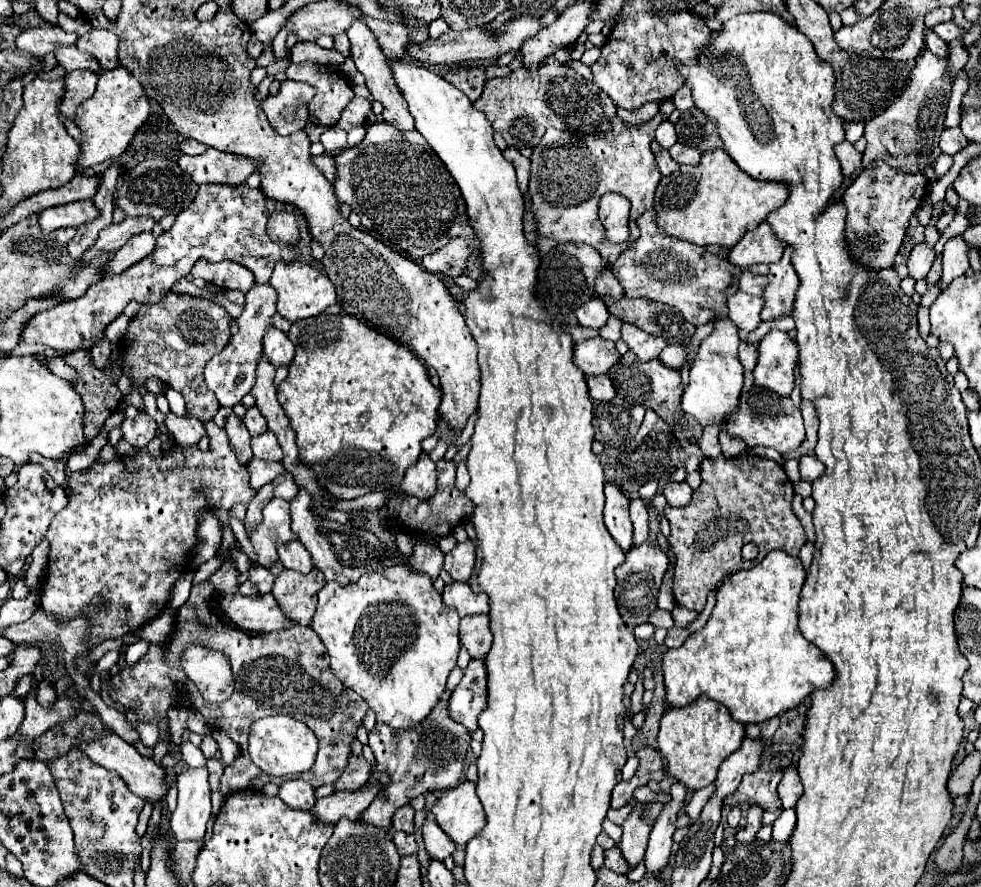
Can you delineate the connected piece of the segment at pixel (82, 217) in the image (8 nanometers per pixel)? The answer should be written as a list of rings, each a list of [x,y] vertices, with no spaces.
[[[80,200],[78,204],[64,204],[58,208],[48,208],[46,212],[40,212],[40,228],[46,232],[58,230],[58,228],[78,228],[80,224],[88,224],[100,216],[98,208],[92,200]]]

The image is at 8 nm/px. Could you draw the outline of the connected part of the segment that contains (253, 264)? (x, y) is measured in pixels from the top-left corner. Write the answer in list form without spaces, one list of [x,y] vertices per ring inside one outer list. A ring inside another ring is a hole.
[[[202,184],[194,202],[176,216],[176,222],[170,230],[156,238],[156,248],[138,264],[130,266],[122,274],[106,274],[98,284],[90,286],[86,296],[78,300],[66,300],[54,306],[48,312],[40,312],[30,320],[26,332],[22,334],[22,342],[40,342],[64,352],[74,352],[80,348],[90,348],[104,338],[106,326],[122,314],[128,302],[138,300],[138,304],[156,304],[160,302],[170,288],[186,278],[192,266],[206,258],[208,262],[232,260],[244,264],[254,272],[258,284],[268,284],[276,262],[306,262],[314,268],[322,270],[322,262],[314,260],[310,254],[310,226],[308,220],[294,204],[276,202],[262,194],[260,188],[252,190],[246,184],[228,186],[228,184]],[[274,210],[290,210],[298,214],[302,240],[298,242],[298,252],[290,252],[290,248],[278,248],[278,244],[270,242],[266,236],[266,220],[274,214]],[[302,246],[302,248],[300,248]]]

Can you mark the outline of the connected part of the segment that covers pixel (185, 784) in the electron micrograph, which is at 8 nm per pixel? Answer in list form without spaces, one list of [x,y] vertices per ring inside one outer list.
[[[188,768],[176,778],[178,806],[170,818],[176,840],[202,840],[210,818],[210,786],[206,768]]]

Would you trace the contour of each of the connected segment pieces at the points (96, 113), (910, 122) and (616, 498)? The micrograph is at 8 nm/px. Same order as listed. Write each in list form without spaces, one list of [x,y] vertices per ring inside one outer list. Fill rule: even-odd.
[[[122,66],[114,70],[104,70],[98,78],[94,96],[76,108],[74,122],[82,134],[80,158],[76,160],[76,166],[90,168],[104,160],[118,158],[130,144],[134,132],[148,120],[148,116],[150,116],[150,104],[138,80]]]
[[[924,50],[918,58],[916,64],[910,72],[910,76],[906,78],[906,86],[902,88],[902,92],[890,102],[888,108],[884,108],[880,114],[872,116],[866,122],[866,152],[864,152],[864,164],[862,168],[866,168],[866,164],[870,164],[872,160],[884,160],[886,164],[890,164],[894,170],[898,172],[924,172],[928,174],[936,162],[936,158],[940,156],[940,148],[938,148],[938,136],[944,130],[944,118],[946,118],[946,106],[952,94],[952,78],[948,74],[948,58],[940,58],[936,54],[932,54],[930,50]]]
[[[606,484],[604,488],[606,494],[606,506],[604,506],[604,524],[610,532],[610,536],[616,540],[616,544],[628,552],[632,548],[632,520],[628,514],[628,502],[630,498],[614,484]]]

